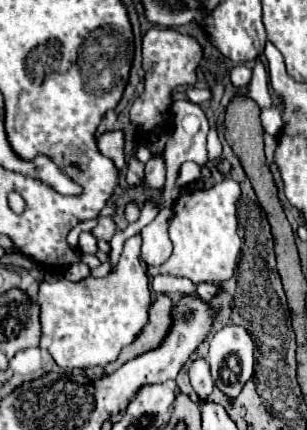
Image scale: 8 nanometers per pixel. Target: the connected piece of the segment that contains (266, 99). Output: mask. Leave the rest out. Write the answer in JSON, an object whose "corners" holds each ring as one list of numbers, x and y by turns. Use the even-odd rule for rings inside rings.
{"corners":[[261,59,255,61,255,69,253,69,253,79,249,85,249,91,245,93,249,99,253,99,261,109,263,107,273,107,273,99,271,99,271,91,269,91,269,81,267,81,267,73,261,65]]}

